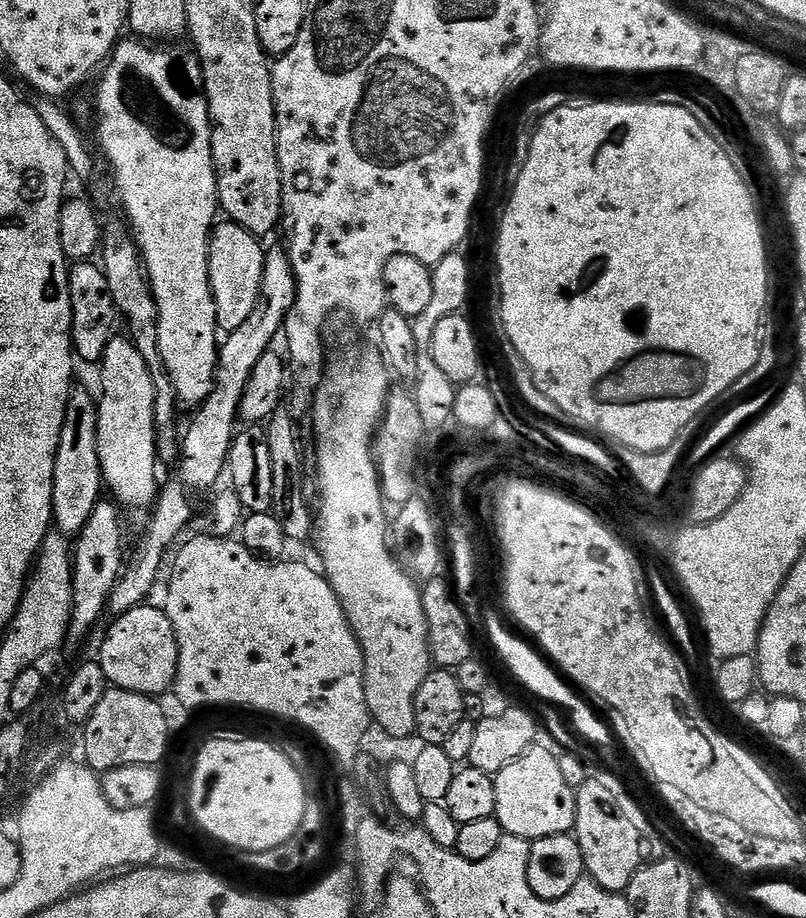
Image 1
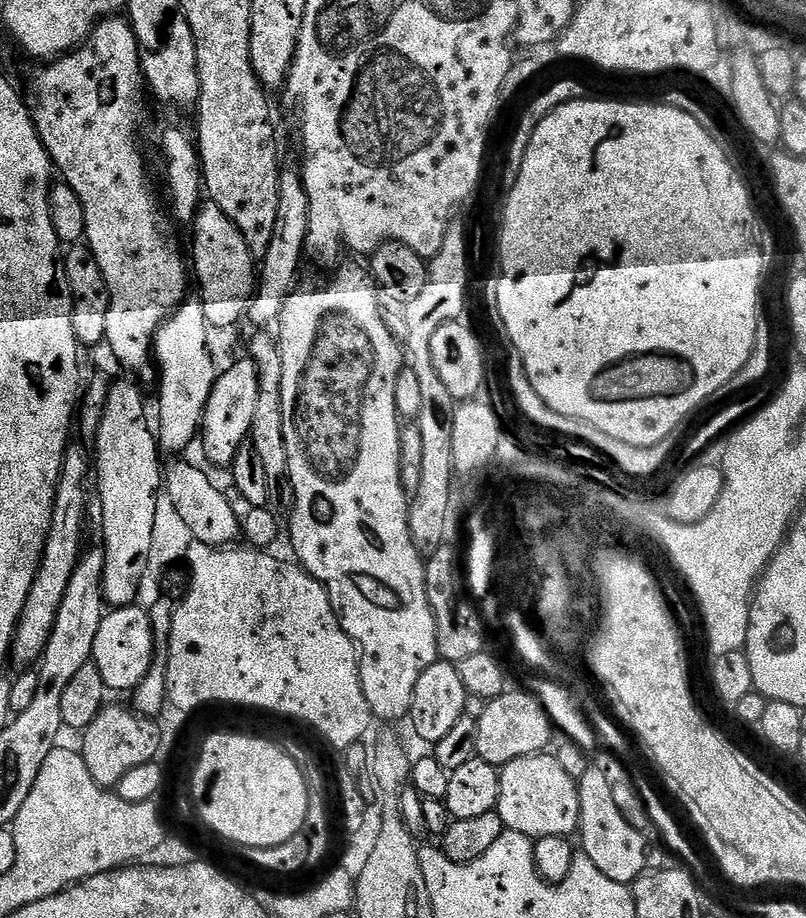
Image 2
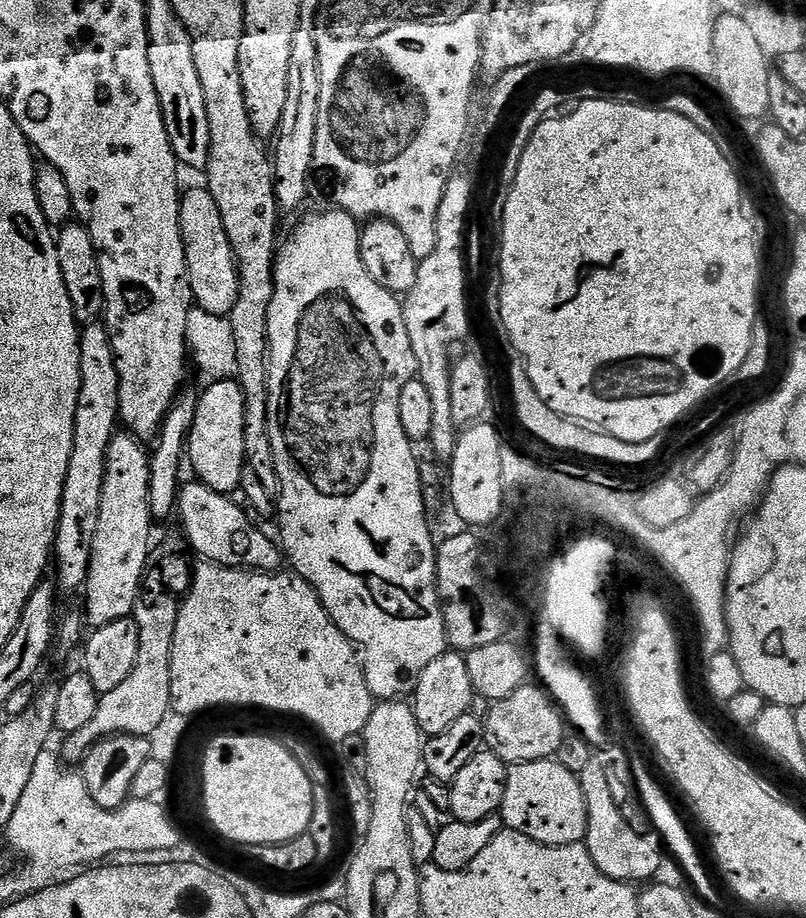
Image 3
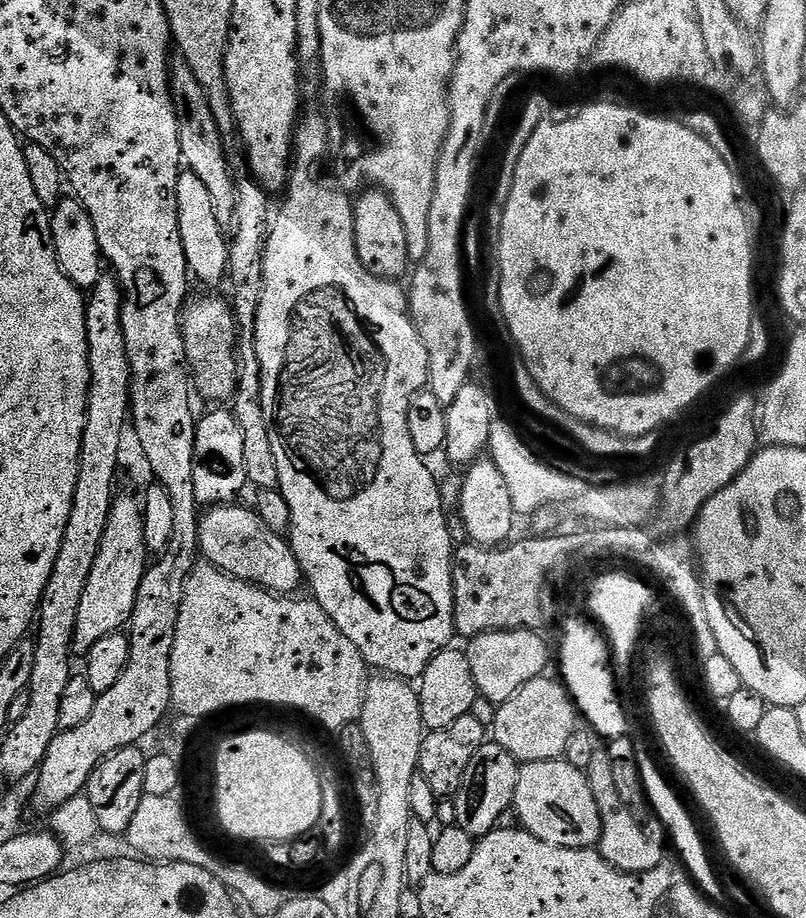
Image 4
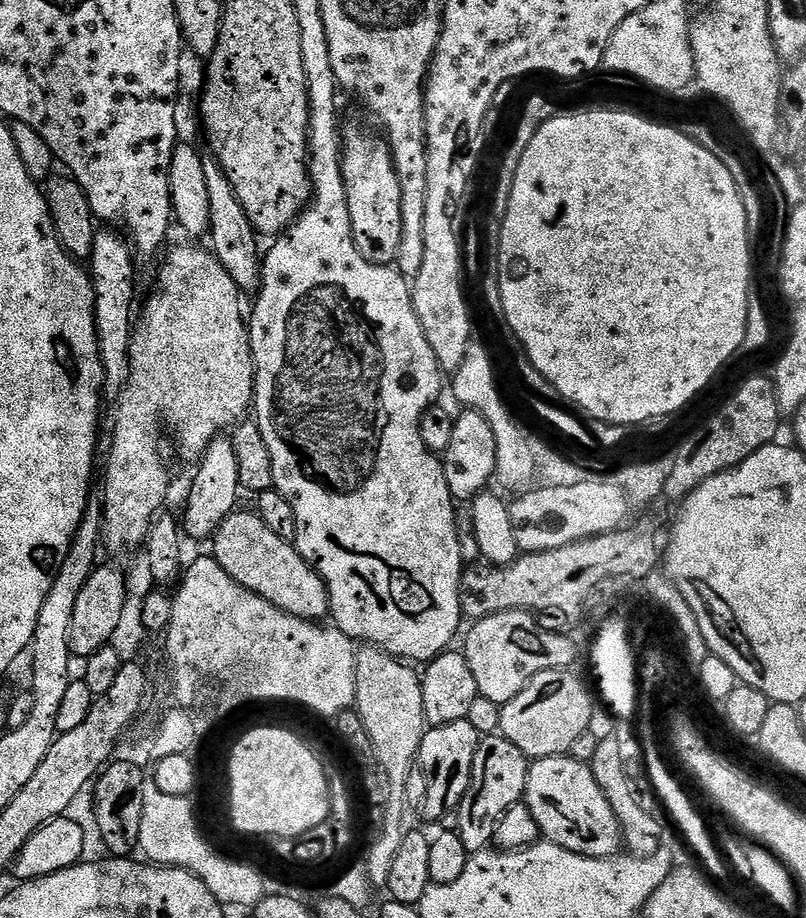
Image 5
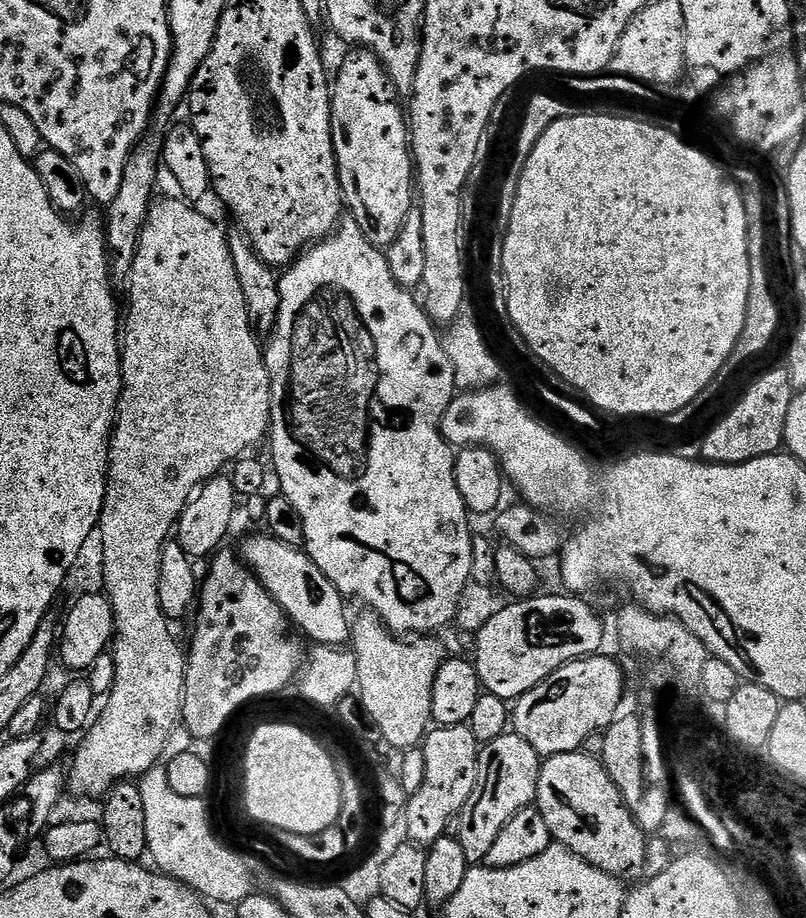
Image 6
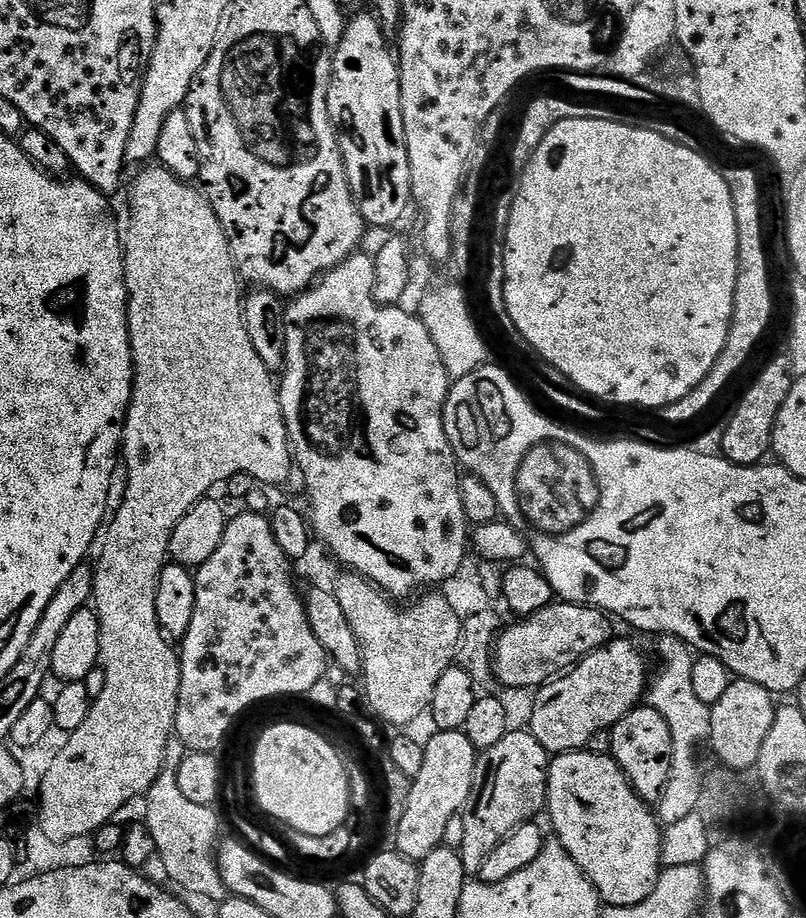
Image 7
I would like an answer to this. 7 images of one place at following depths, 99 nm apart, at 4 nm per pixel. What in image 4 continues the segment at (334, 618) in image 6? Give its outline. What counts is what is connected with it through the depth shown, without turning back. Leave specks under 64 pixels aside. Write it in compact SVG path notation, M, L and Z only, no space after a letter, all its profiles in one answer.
M212 506L205 511L208 513L200 516L199 555L215 568L221 568L227 576L257 584L269 592L295 593L295 588L304 580L304 571L292 552L291 543L284 536L274 534L251 507L236 507Z

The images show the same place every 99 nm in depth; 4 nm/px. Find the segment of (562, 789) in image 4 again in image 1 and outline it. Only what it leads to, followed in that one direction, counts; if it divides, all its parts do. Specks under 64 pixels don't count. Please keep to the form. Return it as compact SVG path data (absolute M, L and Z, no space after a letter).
M533 746L514 762L495 773L496 815L501 829L509 836L537 842L547 836L559 838L571 833L576 826L576 793L566 786L562 770L550 750Z

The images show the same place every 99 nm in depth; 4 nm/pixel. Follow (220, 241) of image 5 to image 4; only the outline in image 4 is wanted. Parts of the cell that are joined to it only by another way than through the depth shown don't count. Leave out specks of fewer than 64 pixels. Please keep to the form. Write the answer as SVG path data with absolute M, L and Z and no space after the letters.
M180 62L170 72L172 85L172 101L178 118L178 142L180 143L180 159L187 171L198 174L198 178L210 190L210 198L214 202L214 214L218 214L218 226L226 230L236 223L237 177L232 177L232 168L228 165L228 152L224 149L225 133L221 132L214 118L214 110L210 110L210 102L206 98L206 90L202 90L202 82L194 78L194 70Z

